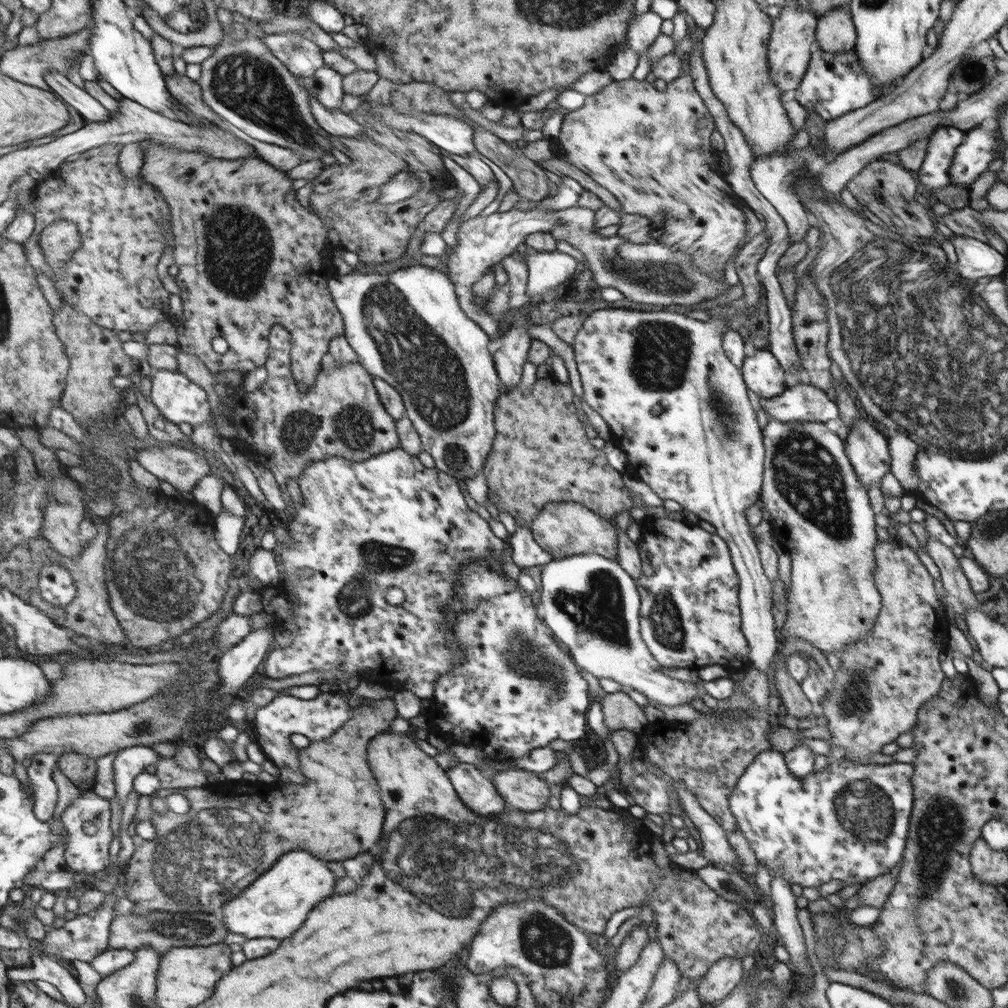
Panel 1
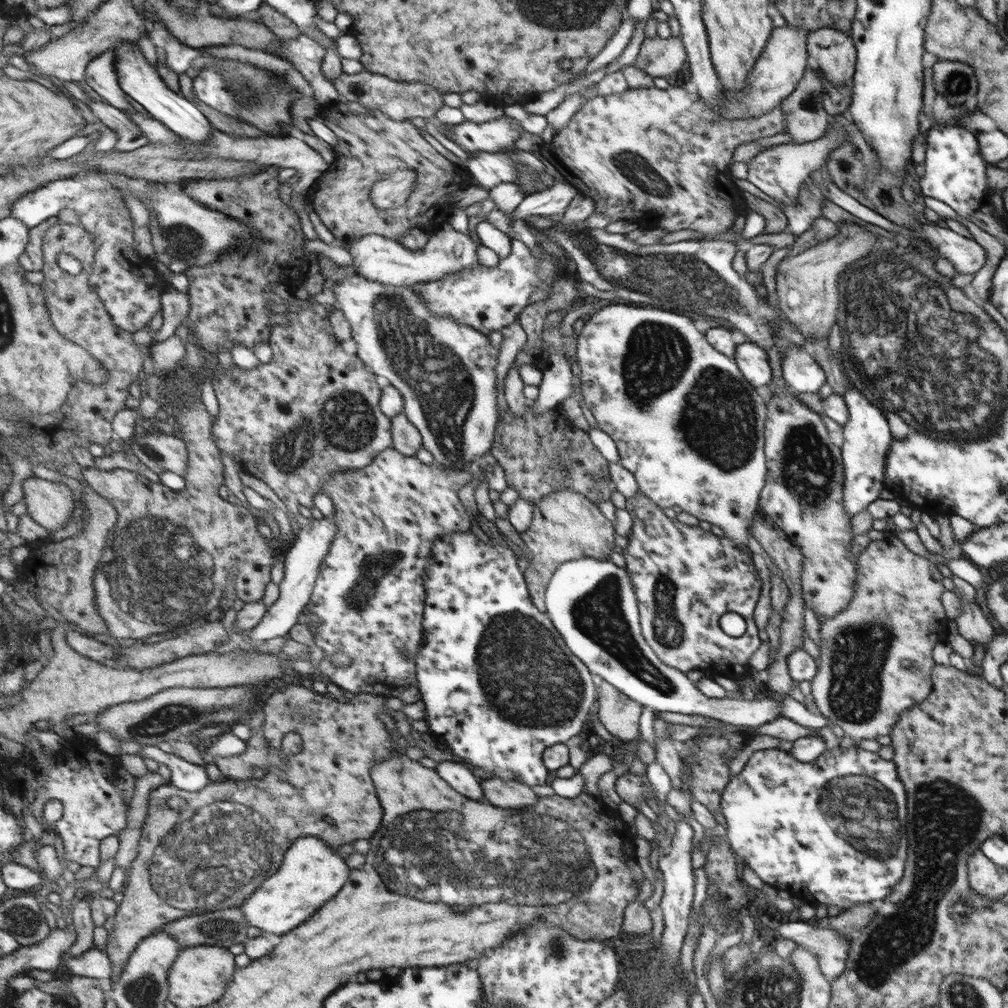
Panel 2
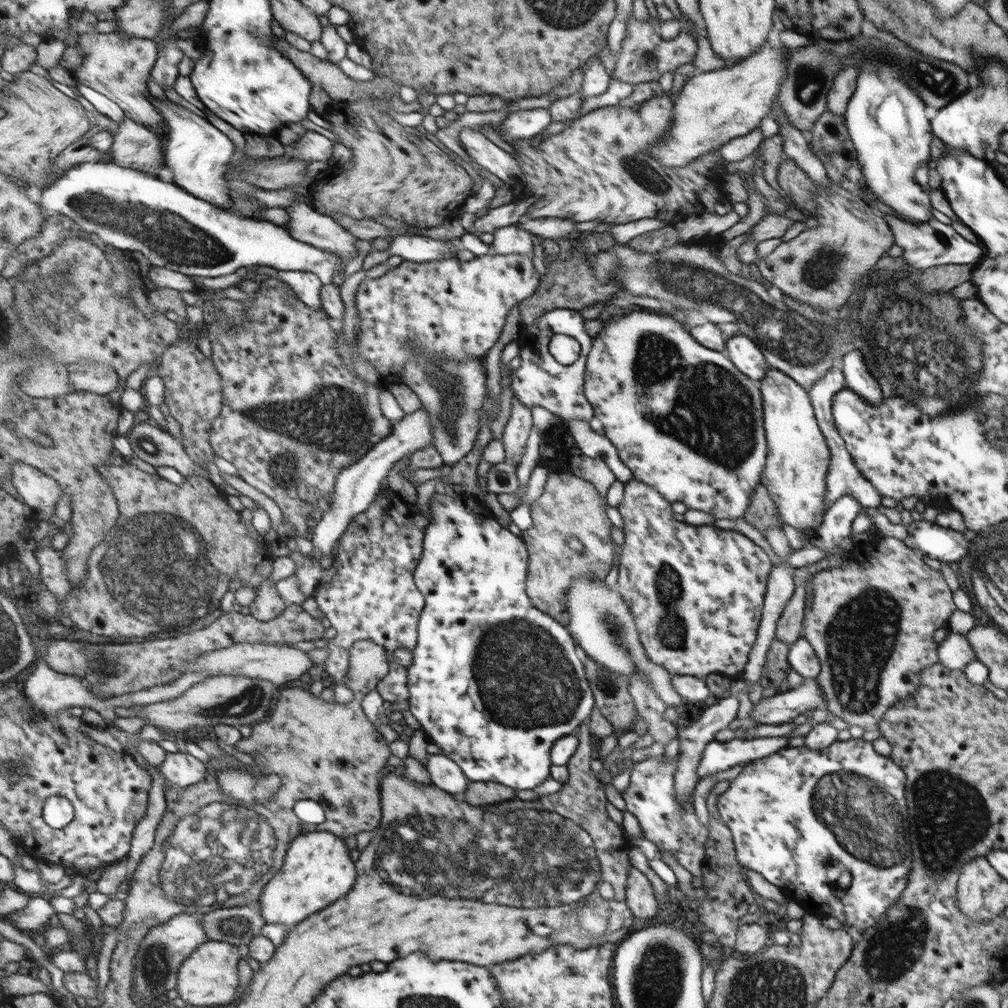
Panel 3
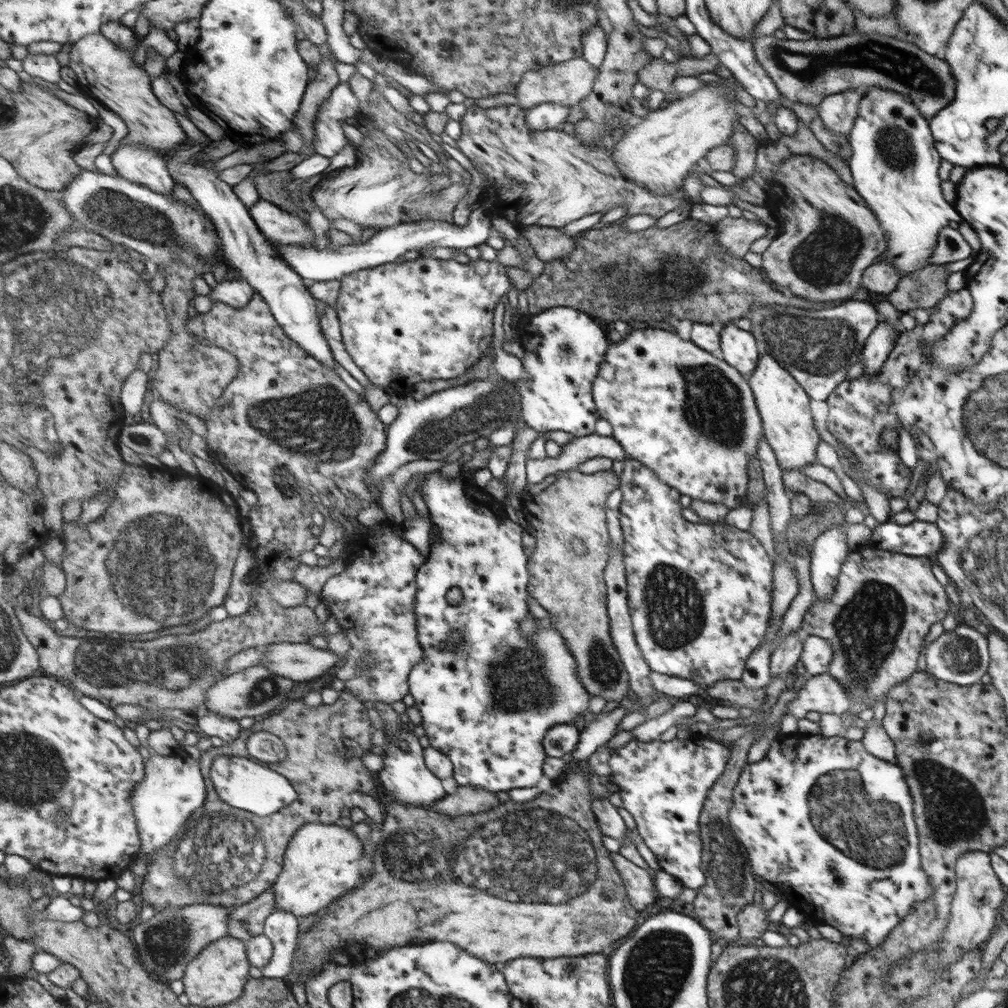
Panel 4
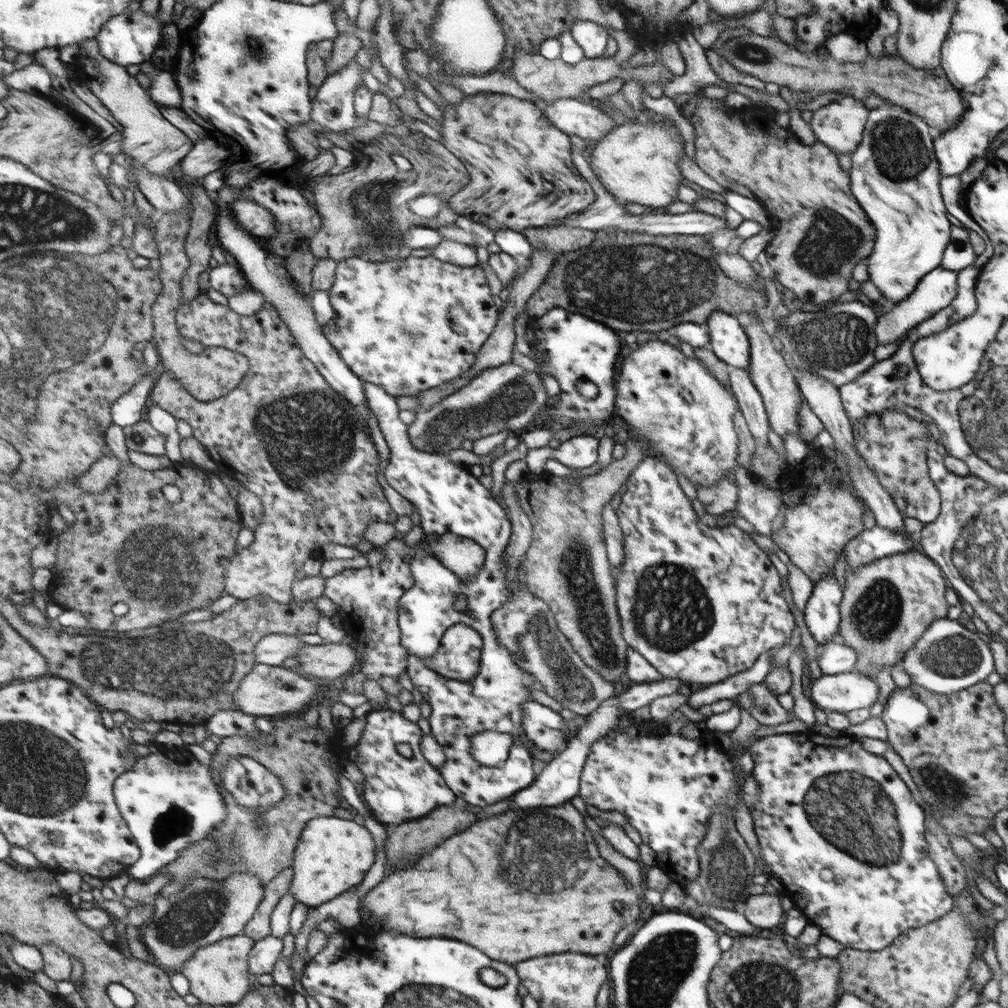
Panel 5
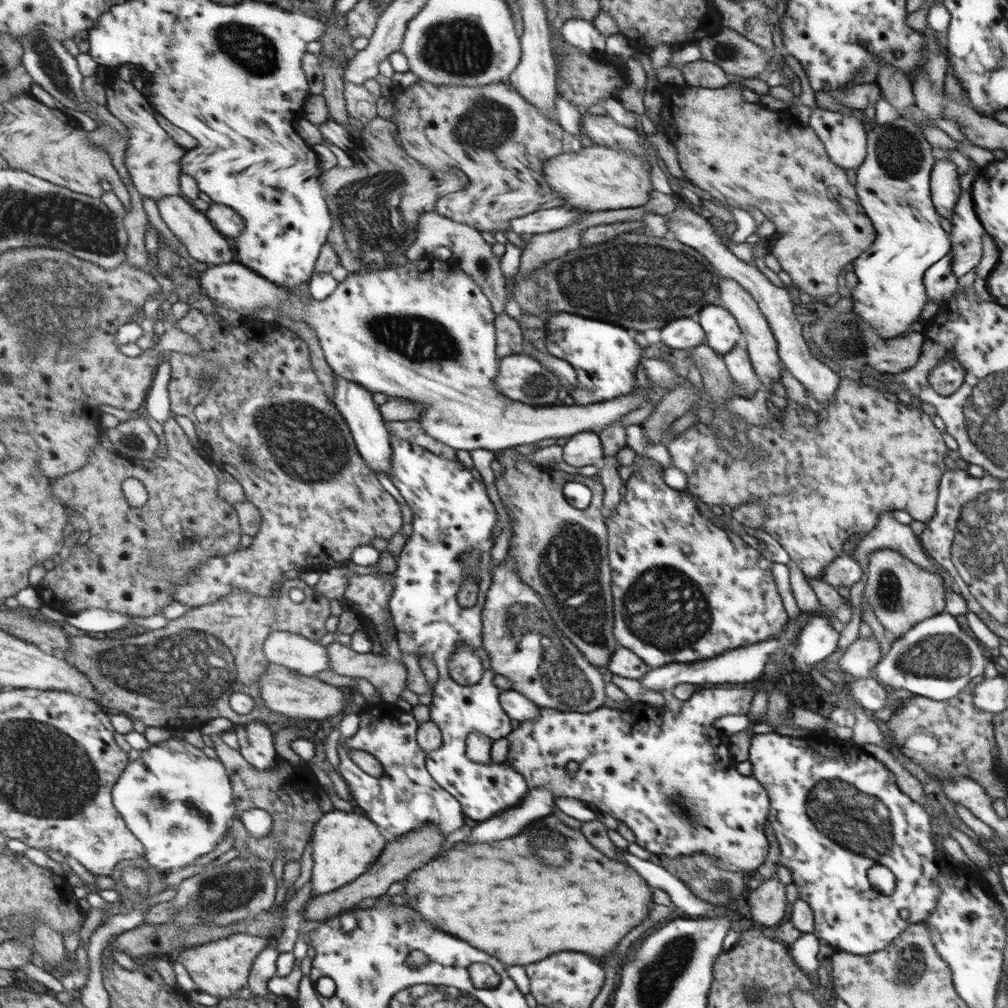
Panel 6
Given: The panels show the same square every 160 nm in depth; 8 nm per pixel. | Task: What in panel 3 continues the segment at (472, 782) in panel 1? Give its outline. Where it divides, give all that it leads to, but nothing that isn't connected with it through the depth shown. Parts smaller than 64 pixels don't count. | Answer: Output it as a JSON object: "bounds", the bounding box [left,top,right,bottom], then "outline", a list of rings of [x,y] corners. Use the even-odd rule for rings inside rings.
{"bounds":[427,754,471,794],"outline":[[[430,754],[427,766],[432,783],[450,794],[463,793],[471,783],[458,764],[444,754]]]}

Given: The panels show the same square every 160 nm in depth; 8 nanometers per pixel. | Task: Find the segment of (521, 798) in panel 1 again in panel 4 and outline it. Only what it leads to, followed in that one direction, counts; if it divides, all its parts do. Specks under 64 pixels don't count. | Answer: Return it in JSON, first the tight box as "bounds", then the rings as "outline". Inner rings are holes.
{"bounds":[430,785,498,816],"outline":[[[458,785],[454,794],[444,796],[430,807],[445,816],[464,816],[485,813],[498,805],[496,792],[488,792],[477,786]]]}

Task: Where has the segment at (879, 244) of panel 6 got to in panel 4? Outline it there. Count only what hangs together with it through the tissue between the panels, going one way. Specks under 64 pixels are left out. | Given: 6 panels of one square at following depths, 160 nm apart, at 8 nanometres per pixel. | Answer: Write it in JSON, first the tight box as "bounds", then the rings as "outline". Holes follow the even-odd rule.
{"bounds":[847,86,963,276],"outline":[[[875,86],[864,92],[854,126],[848,137],[852,156],[847,163],[852,171],[854,187],[877,216],[886,238],[889,238],[883,261],[895,266],[896,271],[900,271],[904,276],[932,264],[929,260],[937,248],[942,230],[946,229],[950,220],[956,220],[957,223],[963,221],[960,214],[942,198],[942,190],[940,190],[942,180],[938,176],[941,155],[937,152],[930,129],[928,119],[921,115],[920,108],[913,102],[906,100],[897,92]]]}

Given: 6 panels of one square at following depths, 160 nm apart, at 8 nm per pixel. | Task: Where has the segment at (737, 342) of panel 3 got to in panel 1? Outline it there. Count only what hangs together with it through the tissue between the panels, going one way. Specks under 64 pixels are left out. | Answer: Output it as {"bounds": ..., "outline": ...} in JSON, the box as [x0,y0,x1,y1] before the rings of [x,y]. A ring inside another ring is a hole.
{"bounds":[740,349,787,399],"outline":[[[756,349],[752,356],[746,356],[740,367],[748,389],[762,399],[771,399],[785,392],[787,372],[776,362],[772,352]]]}

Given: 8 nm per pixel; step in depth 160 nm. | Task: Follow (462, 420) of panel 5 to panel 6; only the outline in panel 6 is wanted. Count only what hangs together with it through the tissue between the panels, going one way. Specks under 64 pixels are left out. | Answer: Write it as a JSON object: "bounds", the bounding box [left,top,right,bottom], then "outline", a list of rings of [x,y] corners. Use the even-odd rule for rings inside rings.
{"bounds":[495,353,562,407],"outline":[[[522,353],[502,357],[495,383],[507,397],[537,407],[551,406],[562,386],[546,365]]]}

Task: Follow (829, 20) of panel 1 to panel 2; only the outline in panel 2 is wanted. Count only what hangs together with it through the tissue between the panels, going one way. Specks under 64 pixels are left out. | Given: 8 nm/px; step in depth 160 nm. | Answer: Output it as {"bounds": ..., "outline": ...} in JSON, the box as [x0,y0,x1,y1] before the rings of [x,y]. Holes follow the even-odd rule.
{"bounds":[808,28,857,86],"outline":[[[833,28],[809,31],[808,51],[818,61],[823,76],[835,86],[843,86],[853,78],[857,50],[850,33]]]}

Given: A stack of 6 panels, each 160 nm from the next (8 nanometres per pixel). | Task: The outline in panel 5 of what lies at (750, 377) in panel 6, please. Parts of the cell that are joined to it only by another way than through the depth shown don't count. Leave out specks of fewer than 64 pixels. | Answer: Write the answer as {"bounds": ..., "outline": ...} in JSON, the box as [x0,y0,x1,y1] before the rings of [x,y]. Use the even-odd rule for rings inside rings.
{"bounds":[729,367,770,444],"outline":[[[733,367],[729,371],[731,391],[743,412],[746,424],[756,442],[766,444],[770,432],[769,420],[763,400],[750,378],[749,371]]]}

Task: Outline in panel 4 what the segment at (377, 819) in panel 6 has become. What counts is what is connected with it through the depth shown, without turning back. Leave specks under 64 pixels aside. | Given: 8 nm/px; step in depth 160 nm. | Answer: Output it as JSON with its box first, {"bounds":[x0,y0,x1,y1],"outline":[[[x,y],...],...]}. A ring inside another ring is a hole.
{"bounds":[378,727,446,806],"outline":[[[400,727],[398,733],[395,733],[391,742],[386,742],[386,752],[382,754],[384,768],[378,772],[378,782],[381,782],[383,793],[389,800],[395,800],[402,804],[411,804],[412,806],[431,806],[438,800],[446,796],[442,787],[441,778],[438,778],[424,766],[424,756],[422,756],[422,744],[418,744],[418,738]],[[400,740],[406,740],[410,745],[411,751],[406,753],[398,746]]]}

